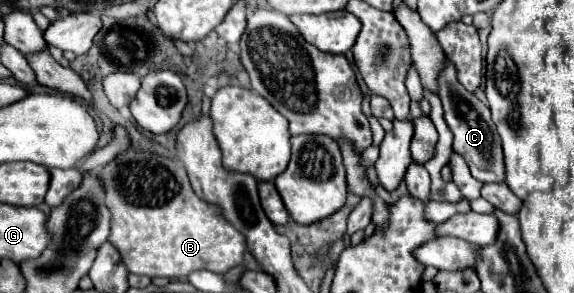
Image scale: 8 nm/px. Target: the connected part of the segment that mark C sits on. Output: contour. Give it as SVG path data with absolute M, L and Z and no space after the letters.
M448 65L448 69L444 69L444 77L440 77L438 97L444 105L444 121L454 135L454 151L466 159L472 177L476 177L482 183L502 183L504 181L502 141L494 121L490 119L490 109L456 81L456 69L452 69L452 65Z

